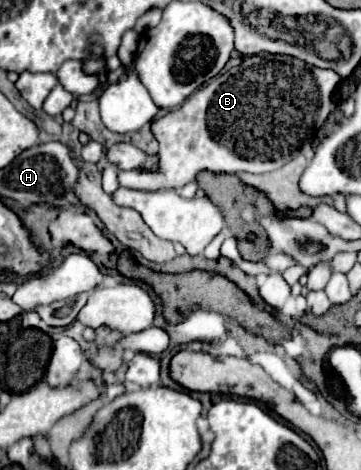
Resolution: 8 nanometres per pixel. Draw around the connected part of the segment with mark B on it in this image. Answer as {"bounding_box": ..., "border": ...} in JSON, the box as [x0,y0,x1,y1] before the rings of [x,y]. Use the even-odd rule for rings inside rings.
{"bounding_box":[120,55,341,191],"border":[[[253,55],[233,71],[221,73],[187,101],[153,123],[159,141],[157,171],[120,170],[121,187],[139,191],[181,189],[201,171],[265,173],[289,163],[335,109],[333,91],[341,77],[285,55]]]}

